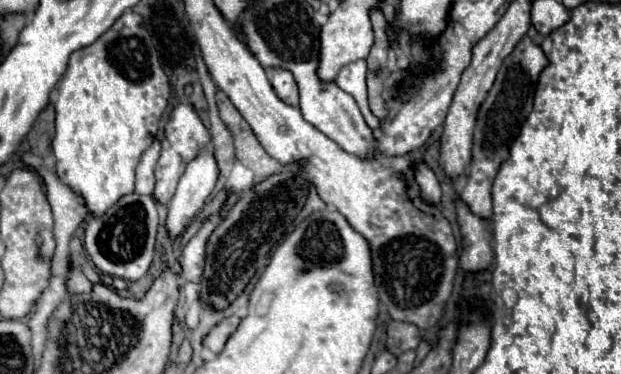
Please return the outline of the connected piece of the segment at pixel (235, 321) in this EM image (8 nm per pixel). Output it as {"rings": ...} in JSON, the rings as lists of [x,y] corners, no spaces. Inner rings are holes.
{"rings":[[[228,317],[224,319],[220,325],[216,325],[210,335],[204,339],[204,345],[214,351],[214,353],[220,353],[220,349],[224,349],[228,337],[236,331],[236,327],[240,325],[240,317]]]}

